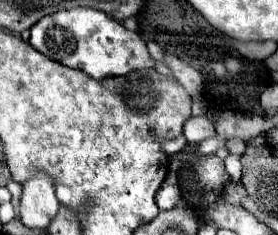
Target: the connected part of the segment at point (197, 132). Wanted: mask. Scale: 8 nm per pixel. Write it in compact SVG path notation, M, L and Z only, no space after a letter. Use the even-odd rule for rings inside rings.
M190 117L186 123L184 123L184 137L190 145L196 145L204 139L210 139L216 135L216 129L214 125L206 119L206 117Z

